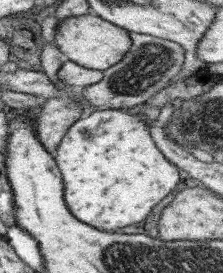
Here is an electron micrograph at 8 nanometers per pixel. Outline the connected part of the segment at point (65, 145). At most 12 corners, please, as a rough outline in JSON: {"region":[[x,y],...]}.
{"region":[[98,109],[53,153],[63,201],[101,231],[180,178],[142,116]]}

